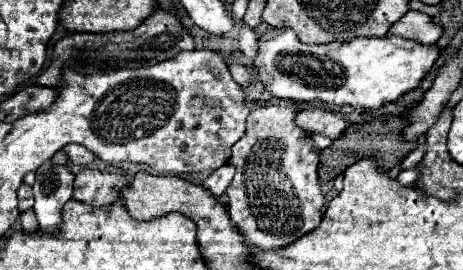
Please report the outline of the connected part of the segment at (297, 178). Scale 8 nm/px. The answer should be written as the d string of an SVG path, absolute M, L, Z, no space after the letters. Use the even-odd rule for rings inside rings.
M264 105L250 111L246 119L244 137L232 147L230 163L236 167L236 175L226 191L228 213L246 237L248 243L260 249L284 249L298 241L302 235L314 231L322 221L324 195L318 185L318 147L312 141L310 133L296 125L296 107L294 105Z

